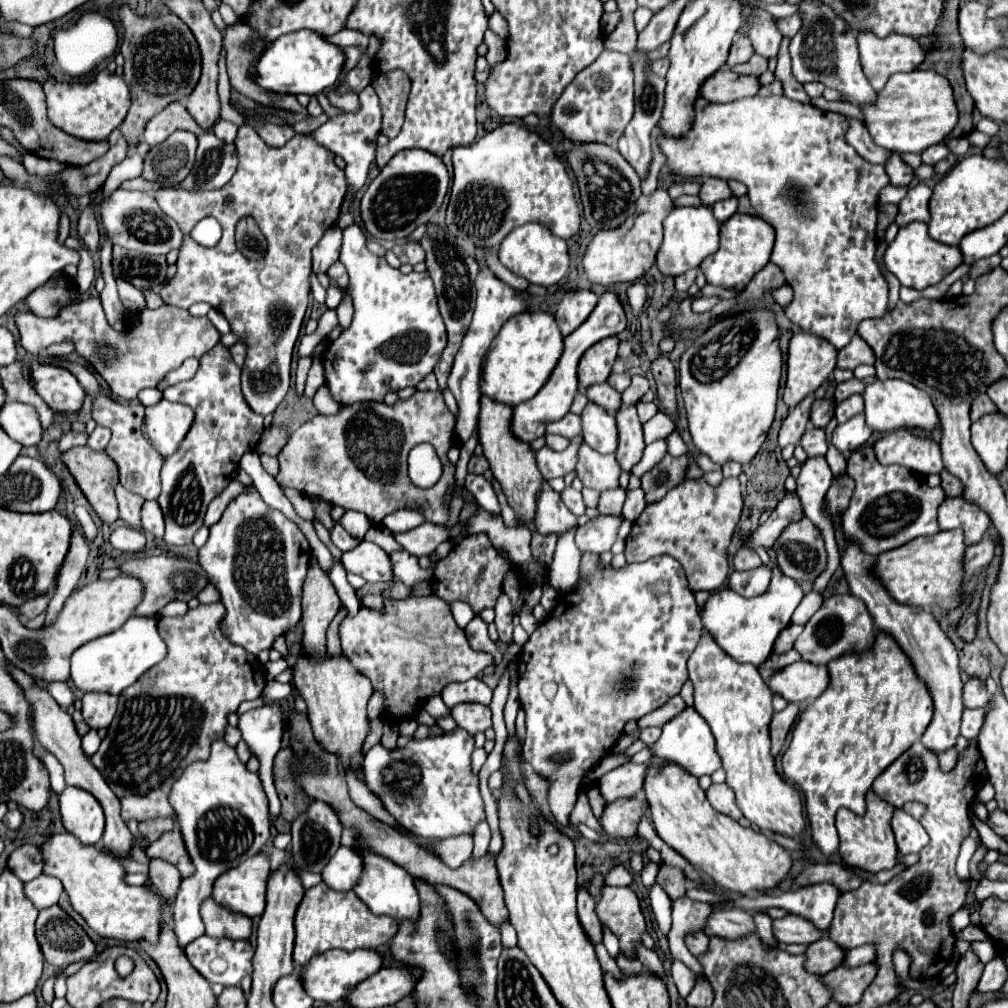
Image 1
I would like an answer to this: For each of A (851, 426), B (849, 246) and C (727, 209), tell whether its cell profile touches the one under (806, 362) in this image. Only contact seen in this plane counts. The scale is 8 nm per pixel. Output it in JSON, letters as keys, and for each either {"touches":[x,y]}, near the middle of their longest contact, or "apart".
{"A":"apart","B":{"touches":[820,337]},"C":"apart"}

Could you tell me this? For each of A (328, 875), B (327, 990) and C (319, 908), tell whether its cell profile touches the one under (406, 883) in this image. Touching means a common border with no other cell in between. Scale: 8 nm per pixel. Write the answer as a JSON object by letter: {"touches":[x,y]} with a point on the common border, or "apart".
{"A":{"touches":[360,871]},"B":"apart","C":{"touches":[371,910]}}

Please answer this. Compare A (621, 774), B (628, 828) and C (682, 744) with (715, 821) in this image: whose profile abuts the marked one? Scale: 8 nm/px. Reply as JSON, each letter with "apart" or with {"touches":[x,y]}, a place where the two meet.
{"A":{"touches":[643,779]},"B":{"touches":[647,804]},"C":{"touches":[676,763]}}

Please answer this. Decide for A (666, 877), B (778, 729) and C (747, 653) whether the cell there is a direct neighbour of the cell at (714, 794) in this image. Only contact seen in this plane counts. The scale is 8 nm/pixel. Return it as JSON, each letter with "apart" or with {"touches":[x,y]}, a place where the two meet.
{"A":"apart","B":"apart","C":"apart"}

